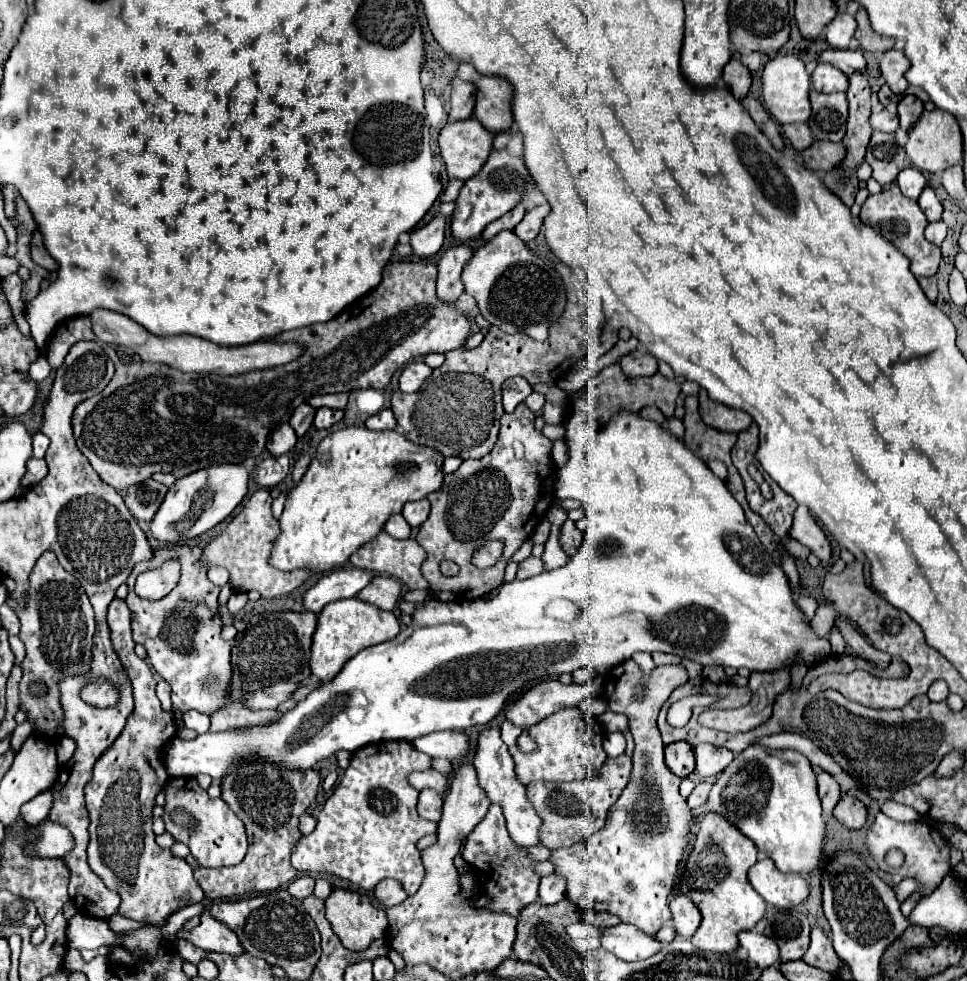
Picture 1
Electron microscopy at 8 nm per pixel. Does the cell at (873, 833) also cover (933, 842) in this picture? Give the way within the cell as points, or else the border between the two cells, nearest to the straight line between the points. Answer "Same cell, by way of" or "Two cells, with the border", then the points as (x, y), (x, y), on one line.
Same cell, by way of (900, 839)

